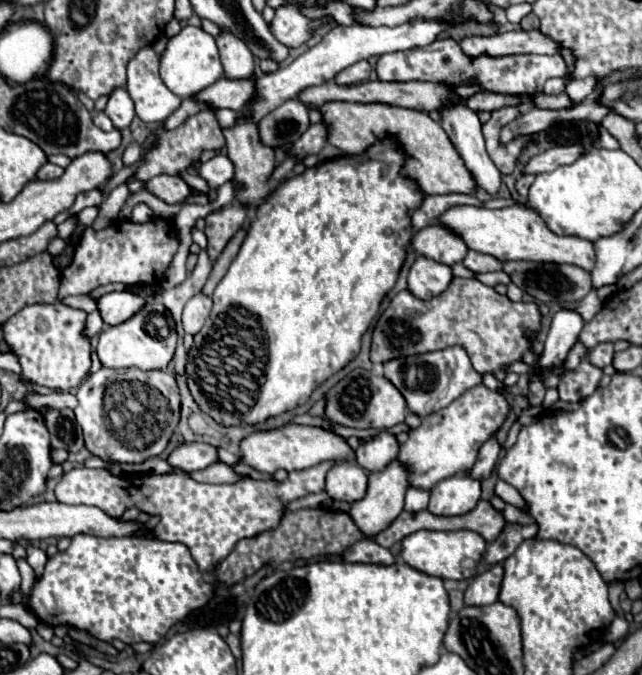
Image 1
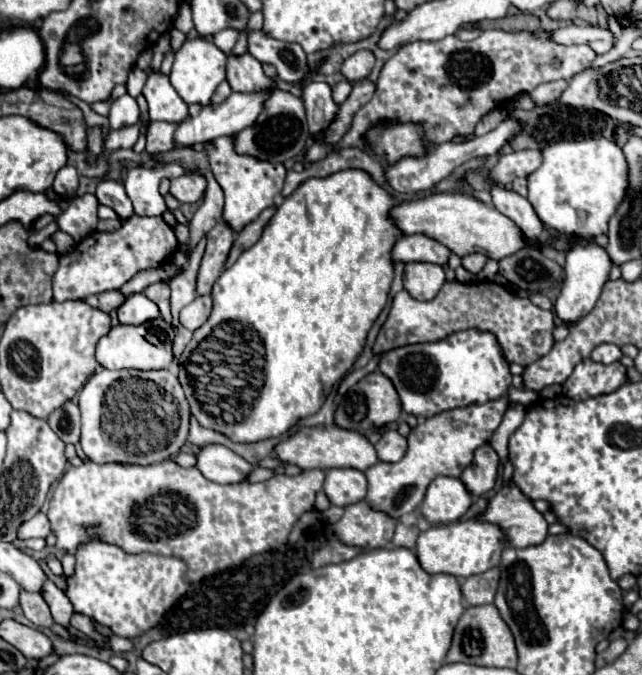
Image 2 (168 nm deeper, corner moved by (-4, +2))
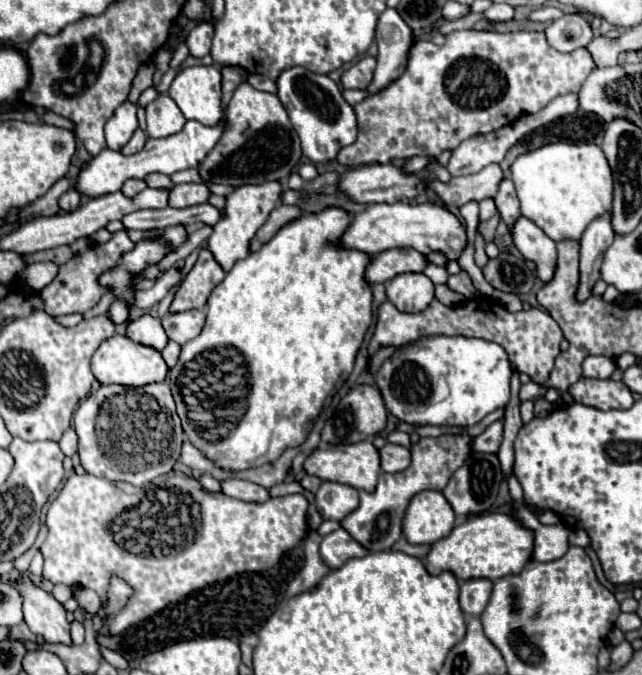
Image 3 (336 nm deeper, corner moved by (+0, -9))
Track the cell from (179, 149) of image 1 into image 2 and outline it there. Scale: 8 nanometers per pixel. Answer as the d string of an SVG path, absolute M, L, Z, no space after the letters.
M151 122L147 130L147 154L161 154L173 150L173 130L177 124Z

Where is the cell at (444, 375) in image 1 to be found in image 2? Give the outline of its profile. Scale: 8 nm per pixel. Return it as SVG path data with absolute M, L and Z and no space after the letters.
M475 328L455 332L439 342L393 348L381 356L379 370L395 384L401 408L407 414L423 418L461 406L497 400L505 396L511 386L509 362L505 360L497 338L491 332L479 332Z

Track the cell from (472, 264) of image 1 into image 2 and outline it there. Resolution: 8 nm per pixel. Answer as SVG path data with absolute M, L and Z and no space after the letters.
M469 254L469 256L463 256L463 268L467 270L467 272L471 272L471 274L477 274L477 272L481 272L483 270L483 266L485 266L485 262L487 262L487 256L483 256L483 254Z

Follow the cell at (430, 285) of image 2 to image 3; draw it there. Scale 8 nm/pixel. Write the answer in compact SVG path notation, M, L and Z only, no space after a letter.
M423 273L397 275L387 281L387 299L405 313L419 313L435 299L435 285Z

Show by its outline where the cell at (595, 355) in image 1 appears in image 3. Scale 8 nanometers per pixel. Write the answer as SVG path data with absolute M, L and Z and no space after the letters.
M595 355L595 357L587 357L583 361L583 375L585 377L597 377L597 379L609 379L615 371L615 361L603 355Z

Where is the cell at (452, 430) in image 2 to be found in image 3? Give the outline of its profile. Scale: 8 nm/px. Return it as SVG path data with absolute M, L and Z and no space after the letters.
M439 435L439 437L423 437L419 443L411 445L411 465L399 473L381 473L375 491L359 491L361 503L359 507L341 521L351 537L355 537L369 551L387 551L391 545L403 535L403 517L409 507L409 501L419 491L443 491L451 475L465 463L471 455L471 435Z

